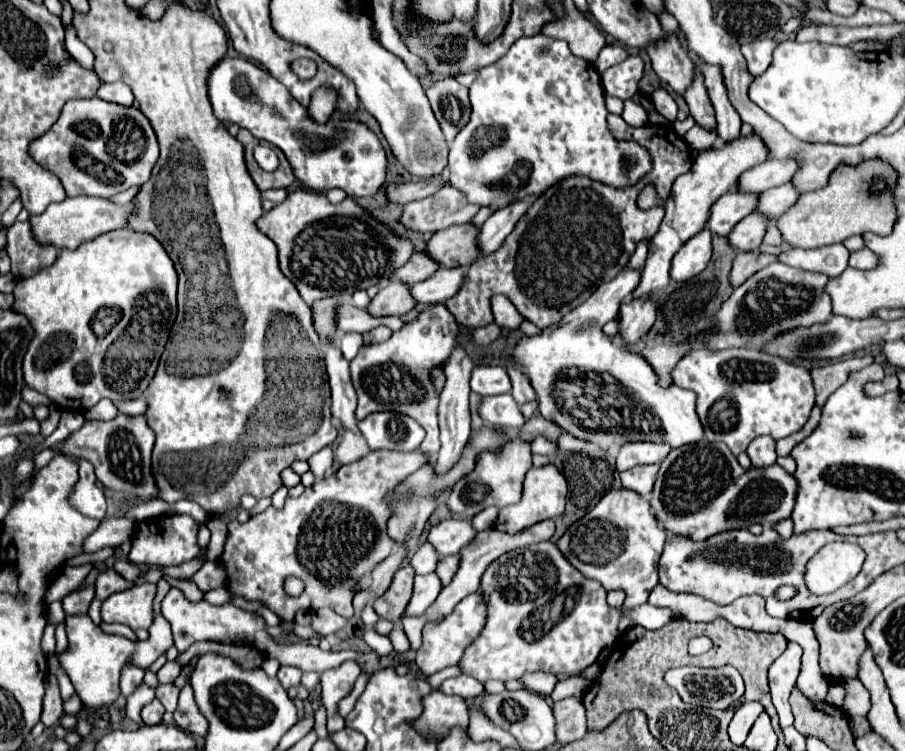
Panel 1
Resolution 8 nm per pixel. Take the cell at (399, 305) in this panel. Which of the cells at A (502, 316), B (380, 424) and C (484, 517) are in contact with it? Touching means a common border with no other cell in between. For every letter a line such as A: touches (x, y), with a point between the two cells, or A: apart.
A: apart
B: apart
C: apart

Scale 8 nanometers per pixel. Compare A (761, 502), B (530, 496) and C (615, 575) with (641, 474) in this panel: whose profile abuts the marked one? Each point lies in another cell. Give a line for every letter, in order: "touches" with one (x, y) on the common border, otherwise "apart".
A: touches (653, 482)
B: apart
C: touches (635, 492)

